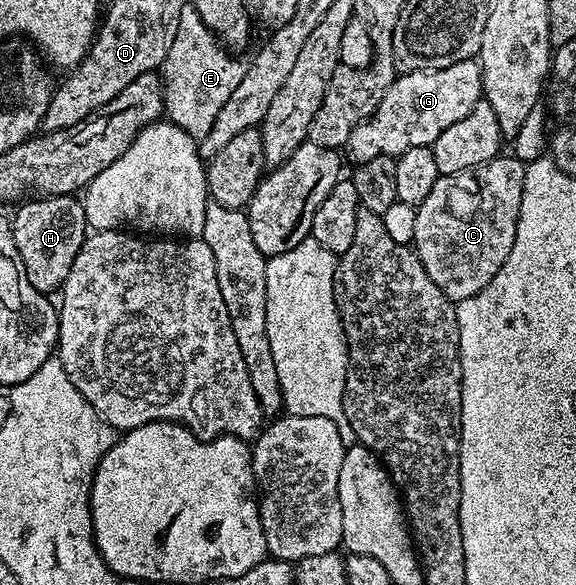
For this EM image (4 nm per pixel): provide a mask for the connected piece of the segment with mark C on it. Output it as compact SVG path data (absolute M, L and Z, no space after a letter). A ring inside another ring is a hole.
M501 155L473 169L443 174L436 180L434 187L430 187L430 195L426 195L424 202L415 206L417 218L411 244L426 275L447 295L449 301L459 303L482 291L482 287L486 287L494 275L498 275L502 263L506 263L514 247L514 235L520 218L524 166L525 162L515 155ZM478 261L492 263L486 267L474 267Z

